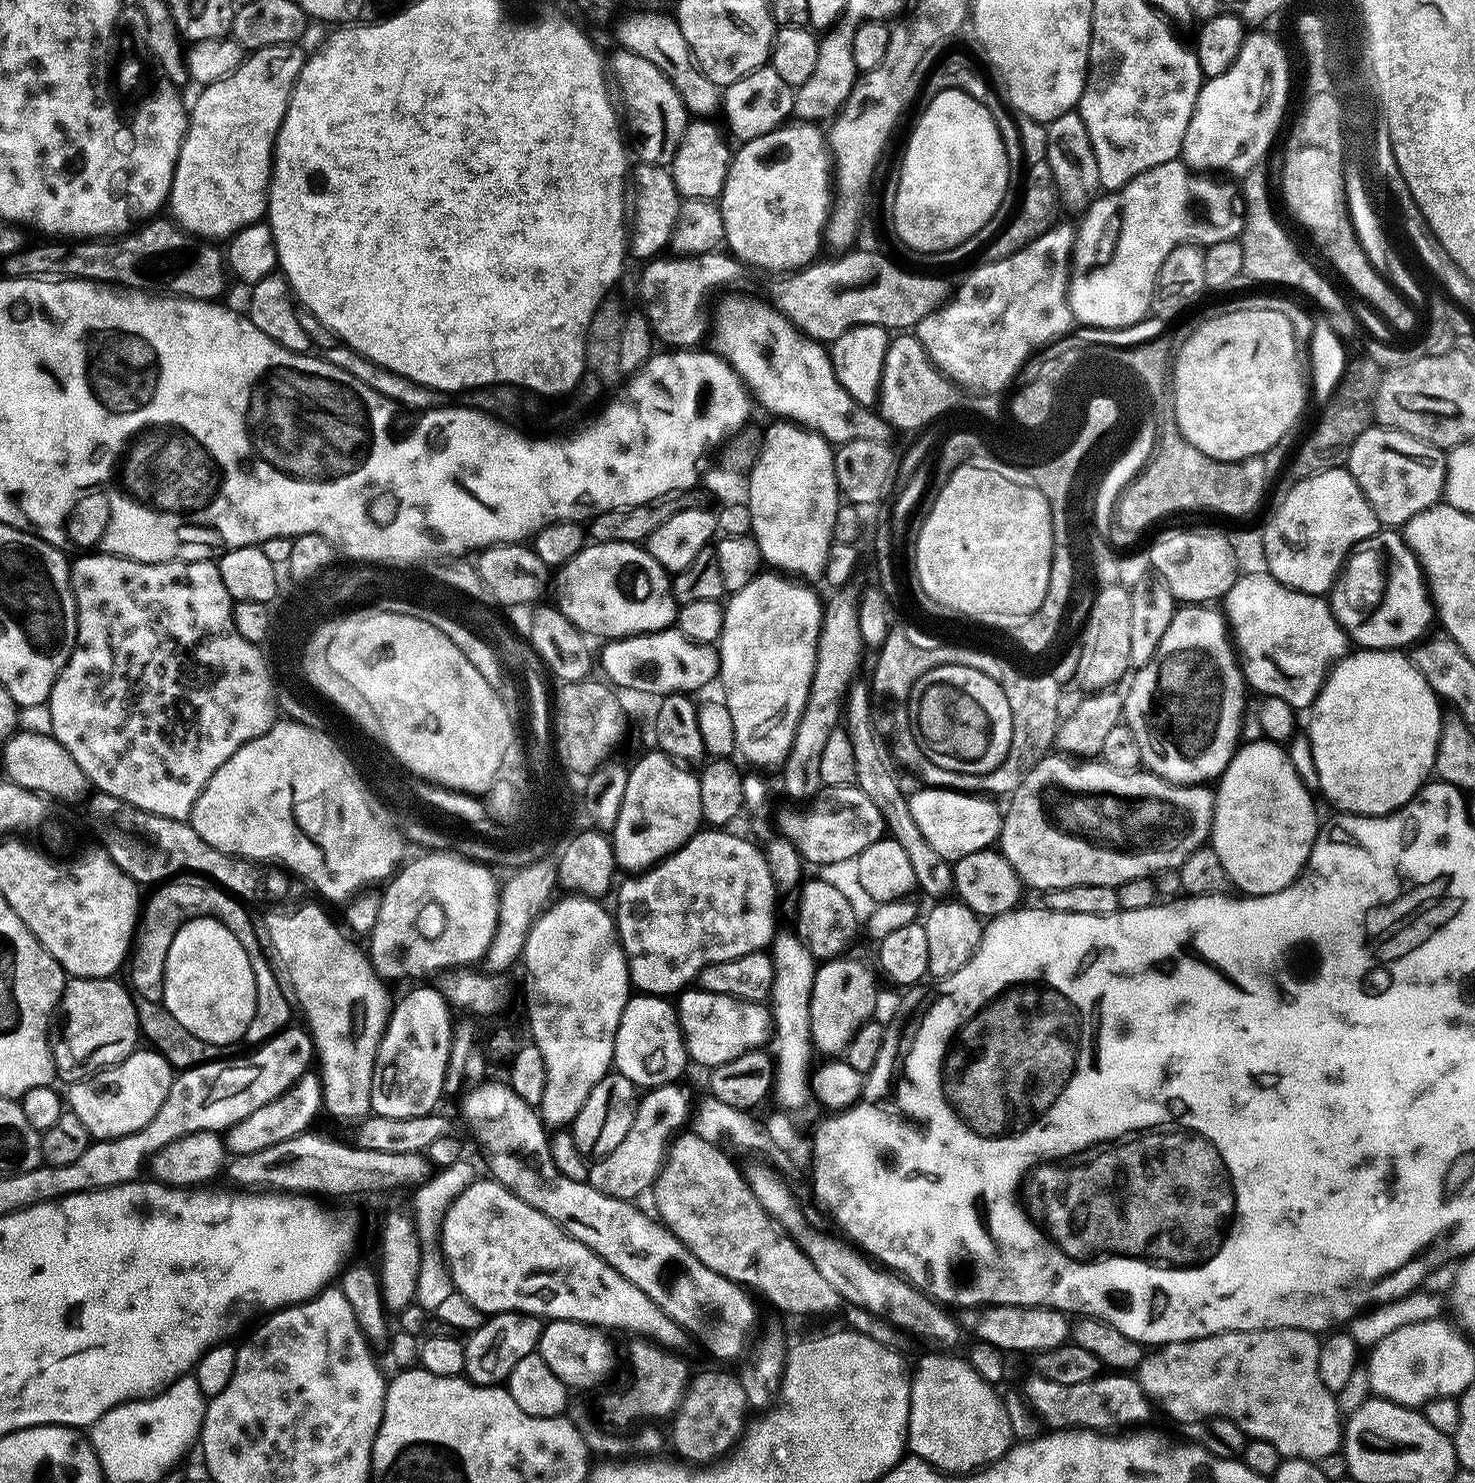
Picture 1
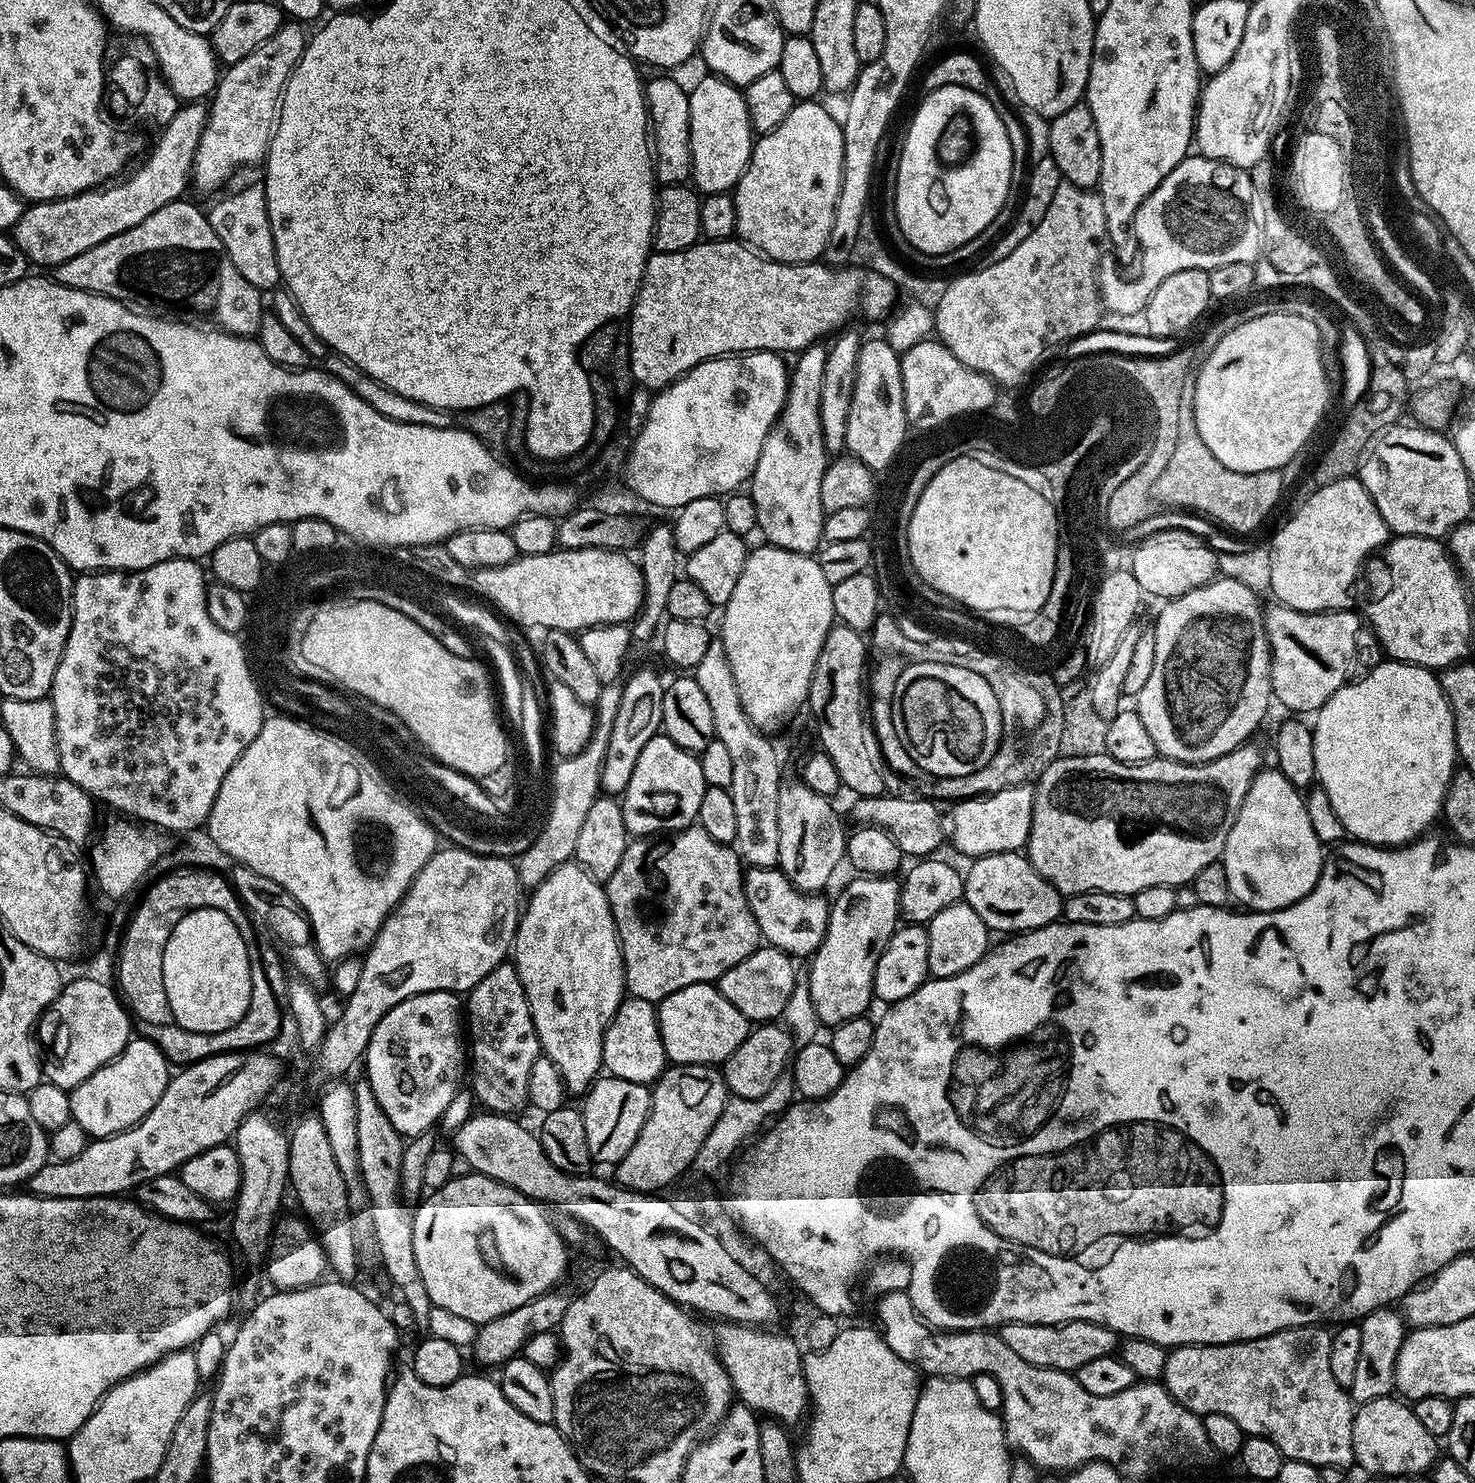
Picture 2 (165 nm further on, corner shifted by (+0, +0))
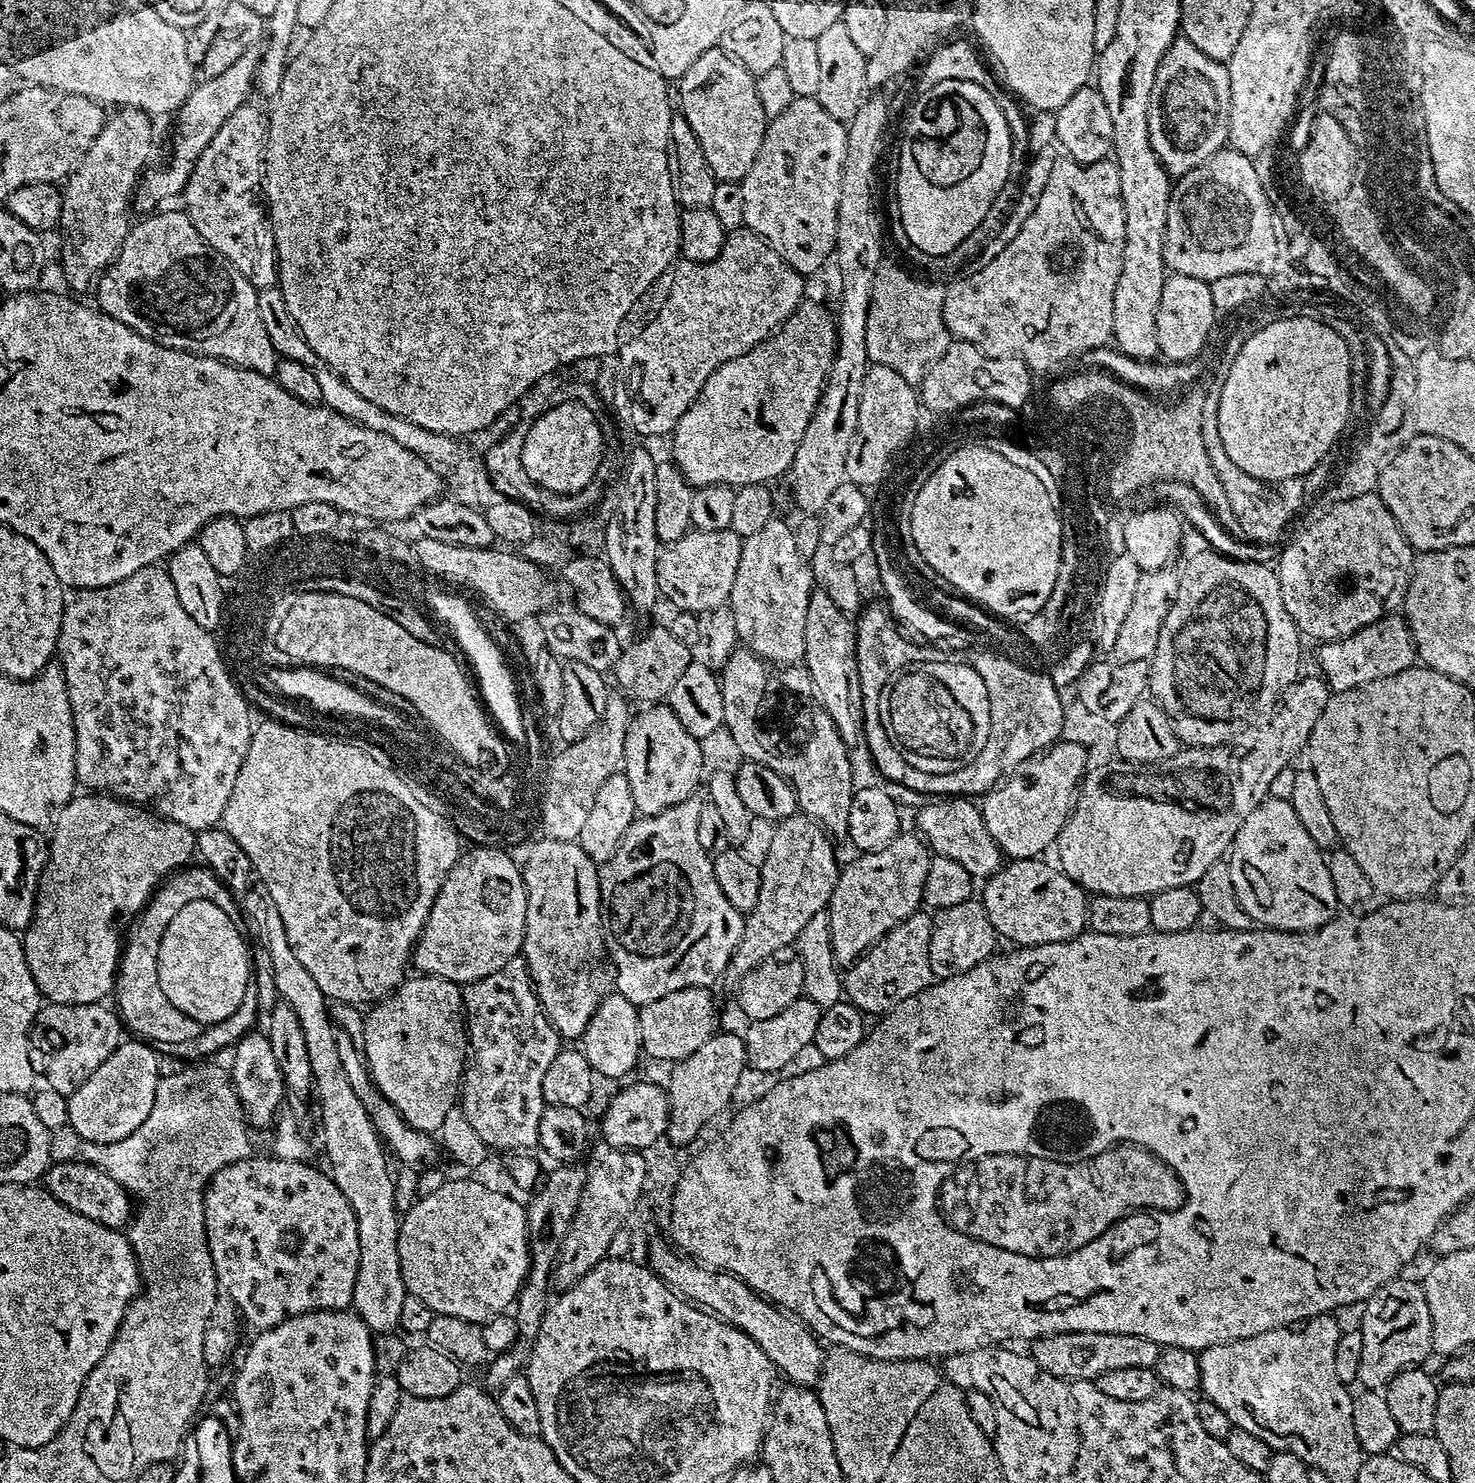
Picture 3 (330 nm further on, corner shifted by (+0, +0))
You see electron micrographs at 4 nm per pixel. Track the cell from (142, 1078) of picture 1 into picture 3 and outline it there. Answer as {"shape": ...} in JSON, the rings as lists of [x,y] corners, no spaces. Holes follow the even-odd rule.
{"shape":[[[132,1038],[129,1044],[128,1041],[121,1042],[112,1051],[110,1058],[106,1058],[106,1062],[102,1062],[102,1066],[98,1066],[98,1070],[94,1070],[94,1074],[90,1074],[90,1078],[86,1078],[86,1082],[82,1082],[82,1086],[78,1086],[76,1093],[67,1097],[68,1123],[72,1124],[74,1130],[78,1130],[81,1138],[89,1144],[116,1144],[122,1138],[134,1134],[134,1130],[138,1130],[138,1126],[142,1126],[142,1122],[146,1122],[146,1118],[154,1106],[154,1094],[158,1090],[158,1082],[162,1079],[159,1059],[161,1060],[161,1057],[151,1043],[141,1042],[136,1038]]]}

